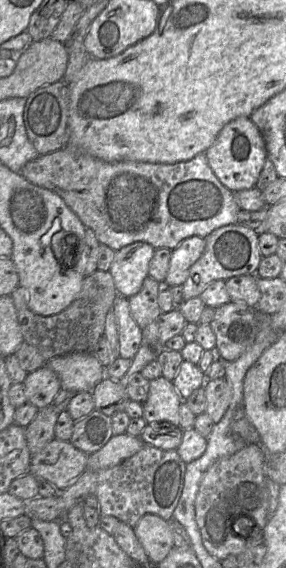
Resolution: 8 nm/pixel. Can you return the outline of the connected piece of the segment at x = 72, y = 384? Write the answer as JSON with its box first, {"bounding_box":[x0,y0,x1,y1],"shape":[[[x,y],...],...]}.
{"bounding_box":[46,352,106,392],"shape":[[[74,352],[52,358],[46,366],[60,379],[61,389],[71,392],[92,392],[106,377],[105,369],[92,352]]]}

